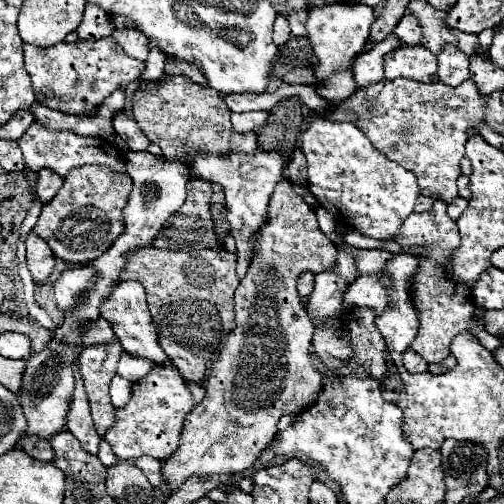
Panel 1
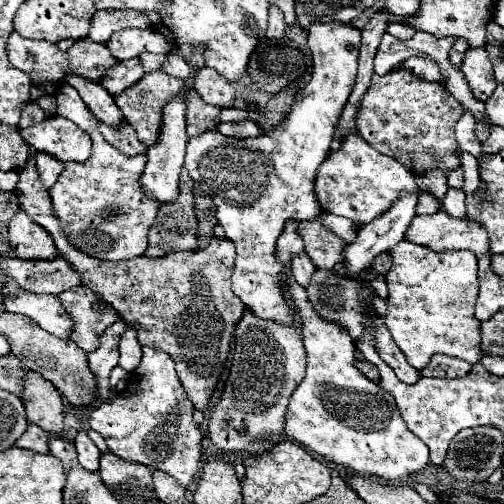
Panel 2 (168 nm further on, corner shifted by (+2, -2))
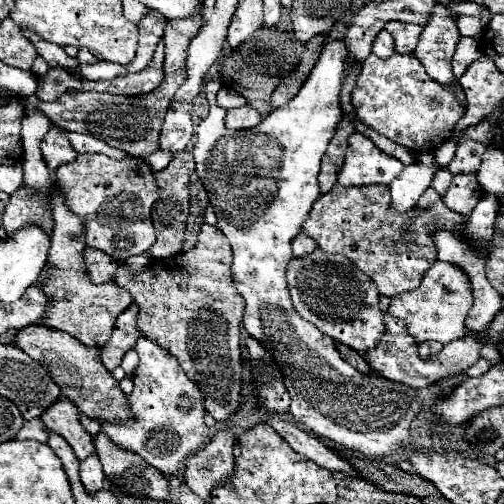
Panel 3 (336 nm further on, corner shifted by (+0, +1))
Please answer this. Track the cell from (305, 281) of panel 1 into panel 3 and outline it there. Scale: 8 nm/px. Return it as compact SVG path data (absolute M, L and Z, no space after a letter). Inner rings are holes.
M299 232L299 234L293 238L291 246L293 246L293 254L299 258L299 256L305 256L305 254L309 254L311 250L315 250L315 248L317 248L317 242L315 242L311 236L307 236L305 232Z

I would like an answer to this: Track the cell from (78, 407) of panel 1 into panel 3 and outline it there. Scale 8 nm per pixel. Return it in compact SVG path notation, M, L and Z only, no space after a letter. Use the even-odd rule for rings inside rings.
M95 454L81 462L81 466L79 466L79 478L81 478L87 494L95 494L95 492L99 492L105 486L103 484L105 482L103 466L101 466L101 462L99 462L99 458Z

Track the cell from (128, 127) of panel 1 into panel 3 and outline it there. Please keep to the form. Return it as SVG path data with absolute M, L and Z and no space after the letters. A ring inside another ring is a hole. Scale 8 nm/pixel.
M23 30L23 36L35 46L37 54L43 56L45 62L47 62L51 68L61 66L61 68L65 68L65 70L73 70L73 68L77 66L77 58L69 58L61 46L55 46L55 44L51 44L51 42L39 38L33 30Z

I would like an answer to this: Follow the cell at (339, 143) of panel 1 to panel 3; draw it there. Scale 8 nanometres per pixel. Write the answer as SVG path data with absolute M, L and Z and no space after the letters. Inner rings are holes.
M353 132L349 136L349 148L337 184L341 186L391 184L391 180L401 170L403 164L397 158L383 154L367 136Z

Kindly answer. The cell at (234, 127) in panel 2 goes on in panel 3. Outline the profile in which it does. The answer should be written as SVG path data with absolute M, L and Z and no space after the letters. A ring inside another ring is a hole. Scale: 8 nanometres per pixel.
M241 106L235 110L229 110L225 116L225 126L231 130L243 130L243 128L253 128L261 120L261 114L253 106Z

